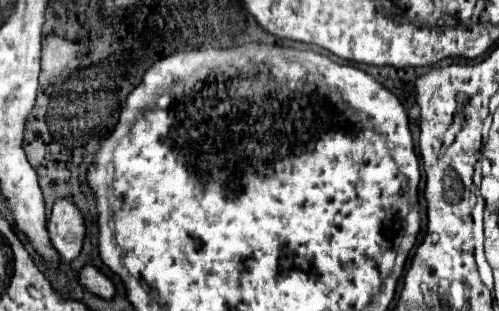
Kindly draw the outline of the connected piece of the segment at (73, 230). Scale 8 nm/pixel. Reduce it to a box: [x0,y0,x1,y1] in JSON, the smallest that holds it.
[47,200,85,262]

